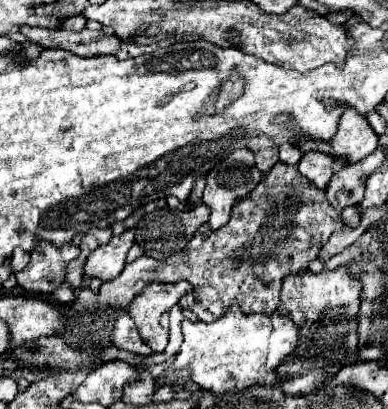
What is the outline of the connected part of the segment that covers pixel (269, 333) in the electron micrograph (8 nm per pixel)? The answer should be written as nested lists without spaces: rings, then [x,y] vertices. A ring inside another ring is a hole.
[[[238,307],[212,323],[184,319],[182,331],[184,343],[166,371],[172,373],[178,369],[190,369],[192,381],[214,393],[226,393],[252,385],[272,385],[276,381],[278,367],[286,357],[296,353],[298,347],[298,327],[290,317],[264,313],[246,315]]]

